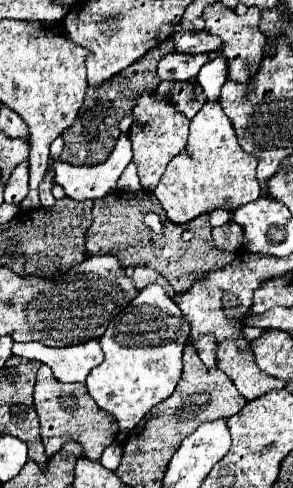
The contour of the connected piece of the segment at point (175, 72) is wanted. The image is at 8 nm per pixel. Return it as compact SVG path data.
M171 52L165 58L161 58L157 66L157 74L161 80L181 80L187 82L197 76L197 70L205 62L209 62L209 54L181 54L181 52Z

